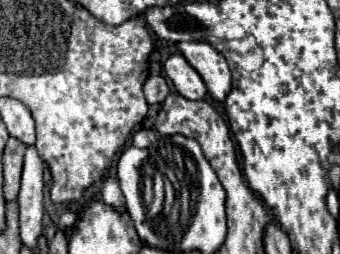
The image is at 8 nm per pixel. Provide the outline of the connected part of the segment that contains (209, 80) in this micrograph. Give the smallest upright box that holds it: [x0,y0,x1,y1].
[178,42,230,102]

